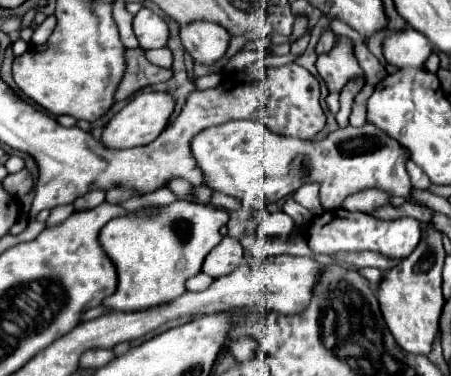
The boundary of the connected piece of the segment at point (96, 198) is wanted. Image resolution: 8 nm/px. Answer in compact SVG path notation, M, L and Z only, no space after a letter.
M93 188L85 196L77 198L77 202L73 202L73 204L75 204L75 210L89 210L89 208L95 208L103 202L105 202L105 192L99 188Z

